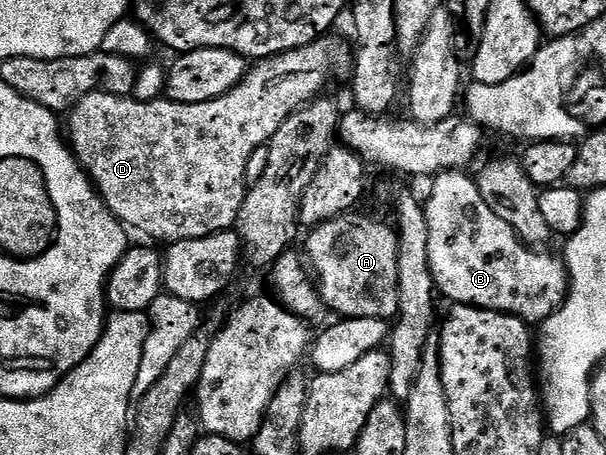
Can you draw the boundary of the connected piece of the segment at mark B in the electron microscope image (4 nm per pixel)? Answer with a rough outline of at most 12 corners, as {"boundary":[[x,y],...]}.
{"boundary":[[465,170],[424,199],[434,285],[540,325],[561,258],[519,239]]}

